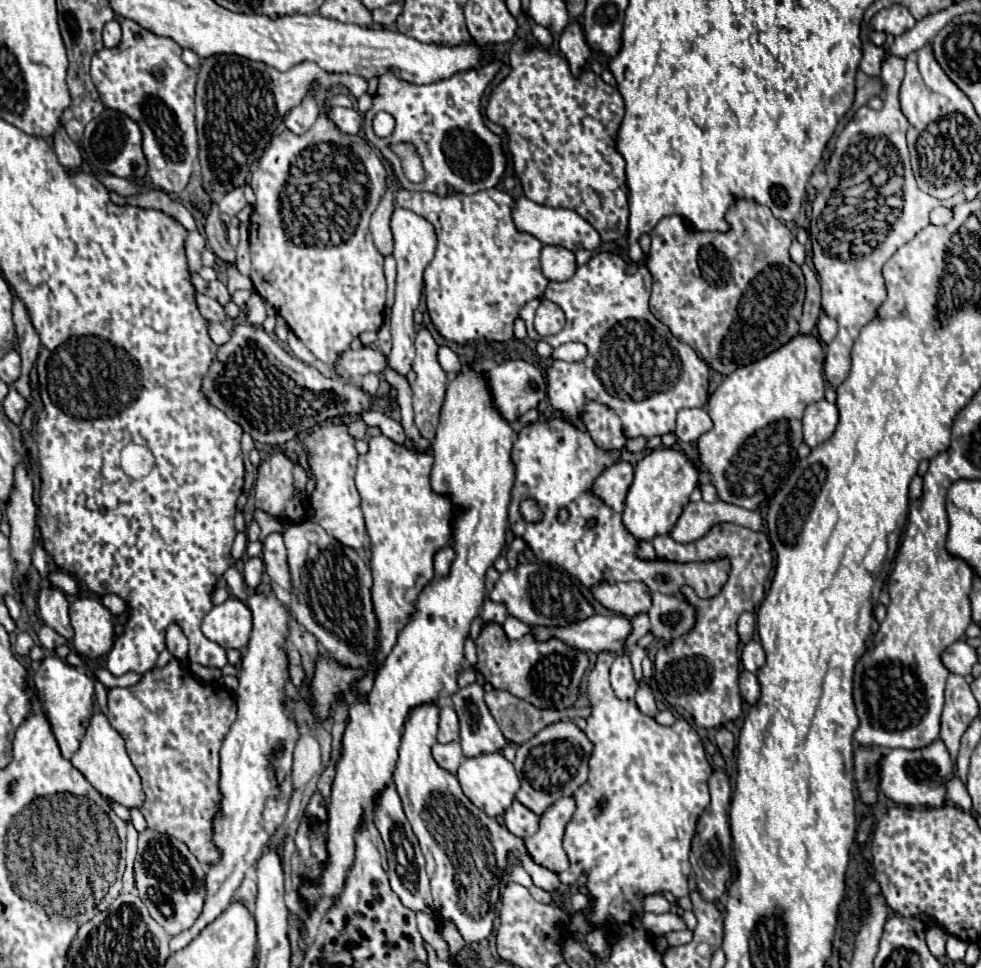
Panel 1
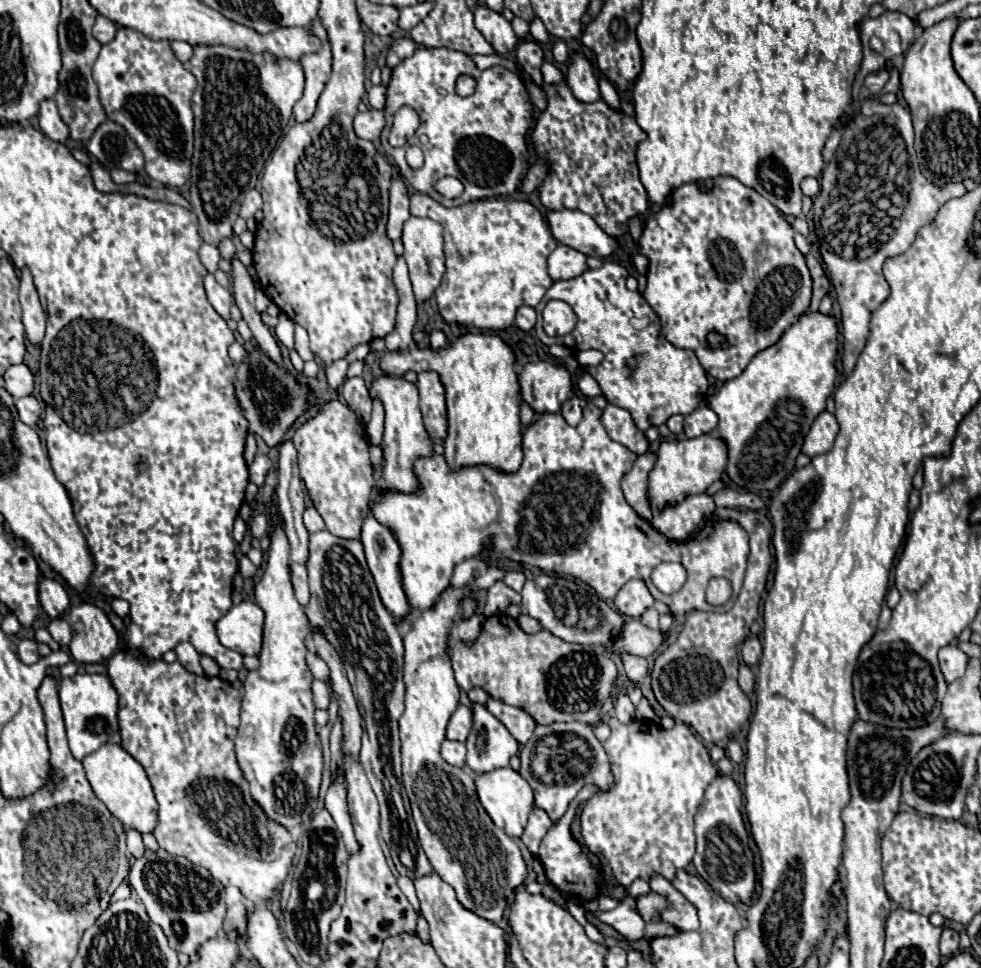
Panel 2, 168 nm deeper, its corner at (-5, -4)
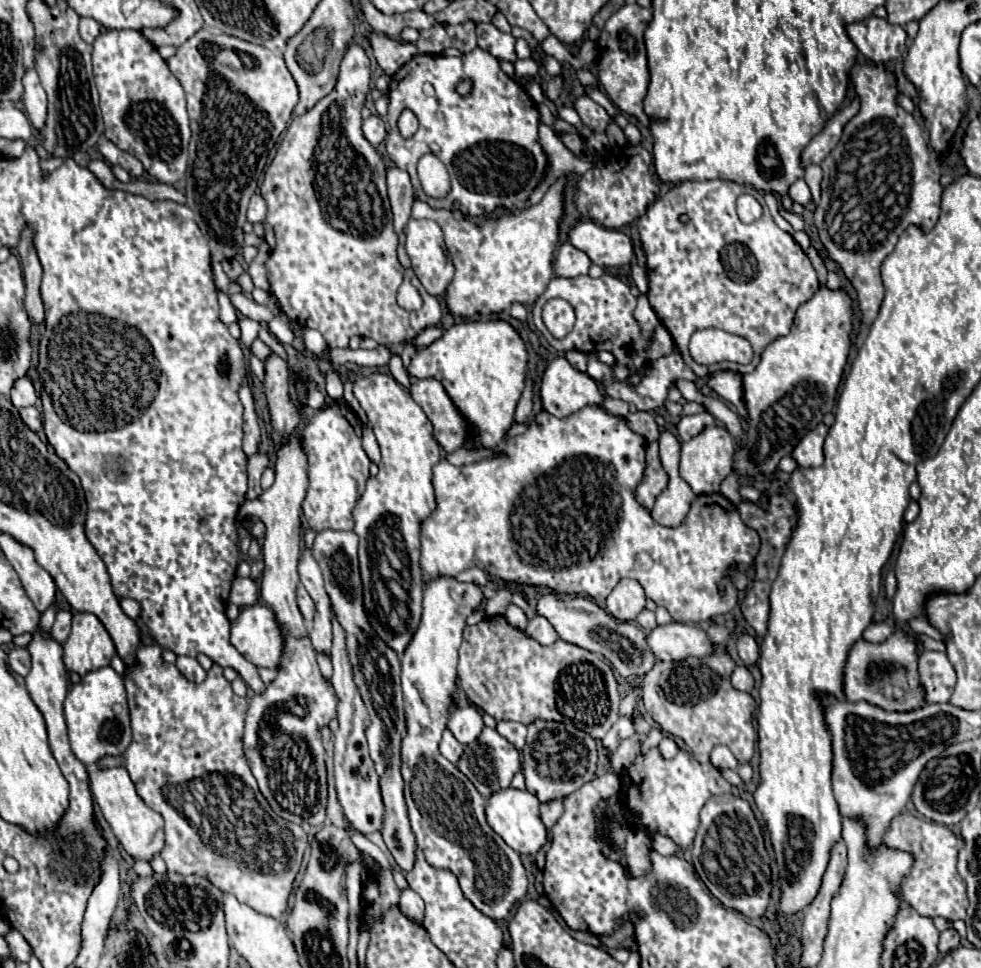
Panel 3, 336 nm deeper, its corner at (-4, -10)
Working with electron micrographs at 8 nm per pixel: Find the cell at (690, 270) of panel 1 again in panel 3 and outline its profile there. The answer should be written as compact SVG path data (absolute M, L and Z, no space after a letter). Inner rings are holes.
M706 180L706 182L680 182L670 188L664 196L660 196L648 212L638 218L638 230L642 238L642 248L646 252L646 272L648 272L648 300L660 322L670 332L674 344L680 350L684 362L694 370L696 376L708 378L720 370L732 370L746 374L756 368L762 350L774 342L778 336L786 336L790 332L794 314L798 306L808 302L818 290L816 272L804 254L804 250L794 242L794 238L780 230L764 202L764 194L750 188L740 186L730 180ZM740 194L752 194L764 208L764 214L754 224L740 222L736 214L736 198ZM680 216L688 216L688 222L680 222ZM744 272L744 274L742 274ZM702 328L720 328L728 334L736 334L746 338L754 348L754 358L748 366L724 361L712 366L702 366L692 360L688 354L688 340L696 330Z

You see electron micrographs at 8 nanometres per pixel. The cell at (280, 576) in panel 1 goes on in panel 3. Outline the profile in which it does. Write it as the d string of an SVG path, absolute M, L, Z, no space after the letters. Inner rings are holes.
M302 584L298 586L298 606L300 606L300 612L302 612L304 620L312 620L312 616L314 616L314 602L306 594L306 588Z

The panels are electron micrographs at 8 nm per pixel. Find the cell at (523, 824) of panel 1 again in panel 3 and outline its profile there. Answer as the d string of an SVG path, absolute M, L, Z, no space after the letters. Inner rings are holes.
M548 802L546 806L540 806L540 818L542 818L542 824L546 826L546 830L550 830L558 818L562 816L562 802Z

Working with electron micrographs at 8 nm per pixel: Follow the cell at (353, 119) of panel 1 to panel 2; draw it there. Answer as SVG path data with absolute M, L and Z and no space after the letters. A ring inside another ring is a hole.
M365 110L365 112L359 112L355 116L355 122L353 122L353 128L355 128L355 134L359 138L365 138L365 140L379 140L381 136L381 130L385 128L385 112L383 110Z

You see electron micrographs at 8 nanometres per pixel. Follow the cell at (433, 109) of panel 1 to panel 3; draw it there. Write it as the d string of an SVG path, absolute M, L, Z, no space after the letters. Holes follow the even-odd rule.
M476 48L470 54L464 54L462 58L446 56L446 54L438 54L438 56L416 54L406 66L402 66L390 78L388 98L390 98L390 102L388 102L388 116L386 116L388 118L386 152L400 170L406 170L410 174L414 194L418 200L422 200L434 208L460 210L466 216L484 216L486 212L492 212L498 206L504 206L508 210L524 208L528 196L538 186L538 182L544 174L544 168L546 168L546 154L542 152L542 148L538 144L540 116L538 116L534 102L530 102L530 96L526 94L526 90L500 70L500 64L492 54L486 54L486 50L482 50L482 48ZM462 78L470 78L474 84L472 94L466 98L460 98L458 92L454 90L456 82ZM404 108L410 108L420 120L420 128L410 140L404 140L396 128L396 120ZM428 152L436 154L448 168L452 188L446 198L432 198L420 186L420 180L416 174L416 164Z

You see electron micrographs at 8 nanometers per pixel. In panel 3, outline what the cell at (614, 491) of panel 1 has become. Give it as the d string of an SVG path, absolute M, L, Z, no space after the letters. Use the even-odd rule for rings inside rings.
M648 444L646 450L646 468L644 468L644 476L640 480L640 484L634 488L634 498L638 500L640 506L644 506L648 512L652 510L658 494L666 488L668 478L666 472L660 466L660 458L658 458L658 444Z

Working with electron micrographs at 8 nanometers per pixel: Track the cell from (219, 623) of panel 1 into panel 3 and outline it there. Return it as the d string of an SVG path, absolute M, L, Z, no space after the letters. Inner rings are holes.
M266 604L244 606L240 610L240 616L230 624L230 644L254 666L276 670L282 654L282 634L278 630L278 624L274 622L274 612Z

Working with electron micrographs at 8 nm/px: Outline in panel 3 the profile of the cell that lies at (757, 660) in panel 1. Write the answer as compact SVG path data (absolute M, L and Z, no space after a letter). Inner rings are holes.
M742 634L740 638L738 638L738 654L740 654L740 658L742 658L742 662L750 668L750 666L754 666L756 664L756 660L758 660L758 644L756 644L756 640L752 638L752 636L748 636L748 634Z

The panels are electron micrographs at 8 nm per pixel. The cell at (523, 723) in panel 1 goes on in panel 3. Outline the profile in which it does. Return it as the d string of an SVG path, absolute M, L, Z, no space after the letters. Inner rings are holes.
M500 720L496 724L498 734L502 734L508 742L512 742L518 750L524 748L526 744L526 726L520 722L510 722L510 720Z

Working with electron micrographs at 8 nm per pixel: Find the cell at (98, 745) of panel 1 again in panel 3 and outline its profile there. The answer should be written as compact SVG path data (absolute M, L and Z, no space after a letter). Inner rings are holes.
M90 768L90 790L100 806L104 818L108 820L112 832L116 834L118 842L124 846L132 858L142 858L150 860L156 852L162 850L164 846L164 820L158 812L154 812L146 802L138 796L136 786L128 774L126 768Z

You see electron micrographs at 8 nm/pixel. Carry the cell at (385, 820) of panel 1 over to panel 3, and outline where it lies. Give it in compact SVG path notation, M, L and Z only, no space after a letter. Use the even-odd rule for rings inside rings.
M324 530L316 534L312 556L324 574L324 588L330 598L330 606L340 626L346 632L346 652L352 666L354 684L368 708L370 722L366 726L366 738L370 746L370 758L374 762L380 792L384 800L384 824L382 838L388 852L396 860L402 872L410 872L416 862L416 838L408 822L406 802L404 802L404 782L400 774L400 744L406 732L404 710L402 710L402 688L400 688L400 658L398 654L376 634L362 602L362 578L358 566L358 536L354 532Z

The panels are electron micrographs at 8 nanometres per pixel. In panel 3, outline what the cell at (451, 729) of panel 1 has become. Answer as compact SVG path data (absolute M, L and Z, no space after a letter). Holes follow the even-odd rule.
M472 704L458 708L456 712L452 712L452 716L448 720L448 730L460 744L474 742L474 738L478 738L478 734L482 732L482 728L484 728L482 716L480 716L478 708Z

